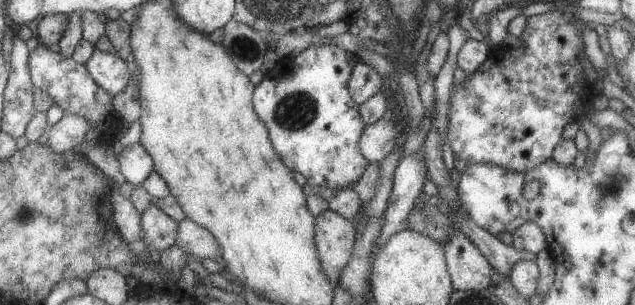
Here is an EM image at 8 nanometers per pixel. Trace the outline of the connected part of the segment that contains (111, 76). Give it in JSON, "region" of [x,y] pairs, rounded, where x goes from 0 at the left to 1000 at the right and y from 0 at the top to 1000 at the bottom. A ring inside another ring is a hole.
{"region":[[[153,161],[142,184],[142,197],[135,203],[134,220],[151,275],[178,318],[197,298],[202,262],[205,262],[205,236],[209,226],[209,216],[200,210],[183,174],[173,177]]]}

